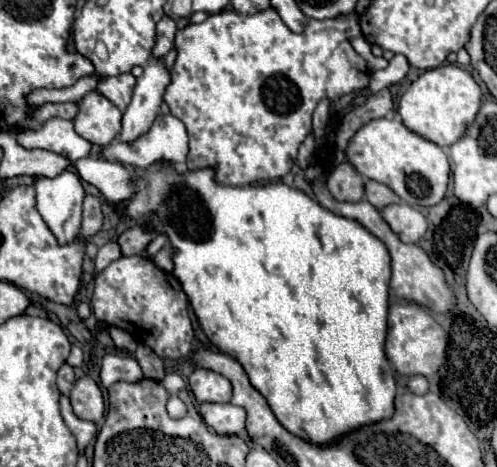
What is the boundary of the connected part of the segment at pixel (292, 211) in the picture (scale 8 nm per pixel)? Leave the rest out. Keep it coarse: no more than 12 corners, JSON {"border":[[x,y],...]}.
{"border":[[73,164],[309,444],[387,420],[391,256],[283,182]]}

